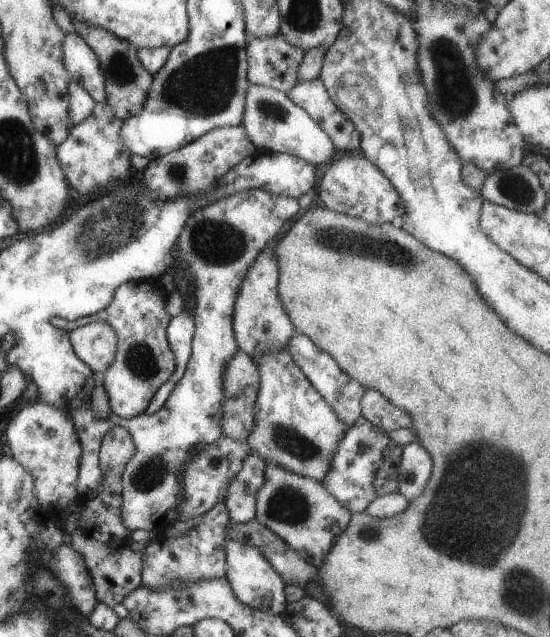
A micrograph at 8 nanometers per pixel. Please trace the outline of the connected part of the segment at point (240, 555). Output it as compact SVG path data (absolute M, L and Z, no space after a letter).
M227 539L225 545L227 568L226 577L231 583L237 600L251 608L263 610L264 613L281 615L286 610L288 600L284 588L282 576L274 569L262 552L246 542L240 543L235 539Z

